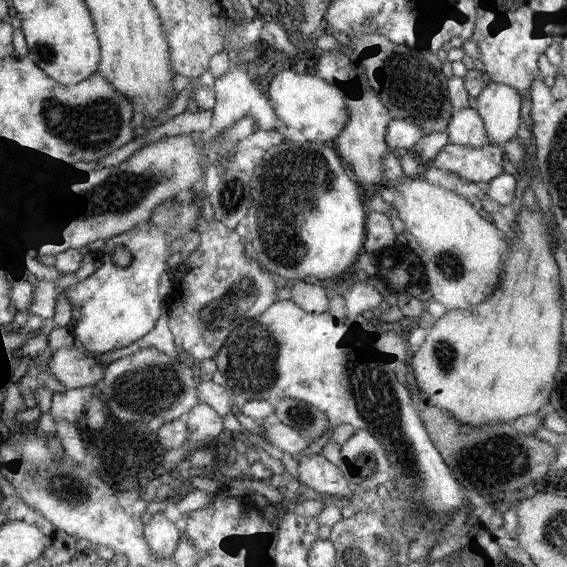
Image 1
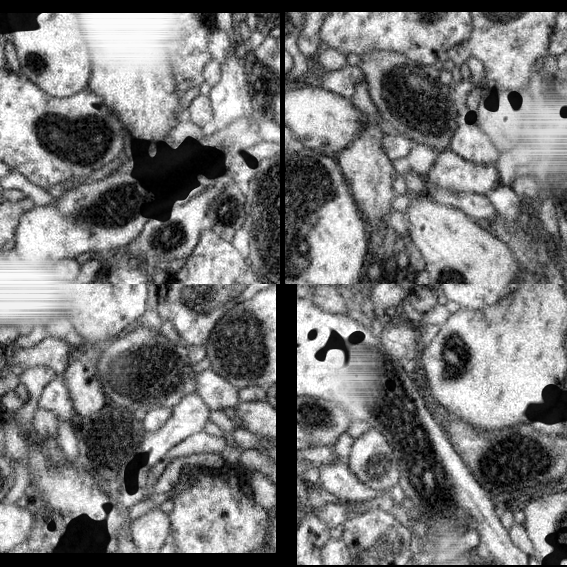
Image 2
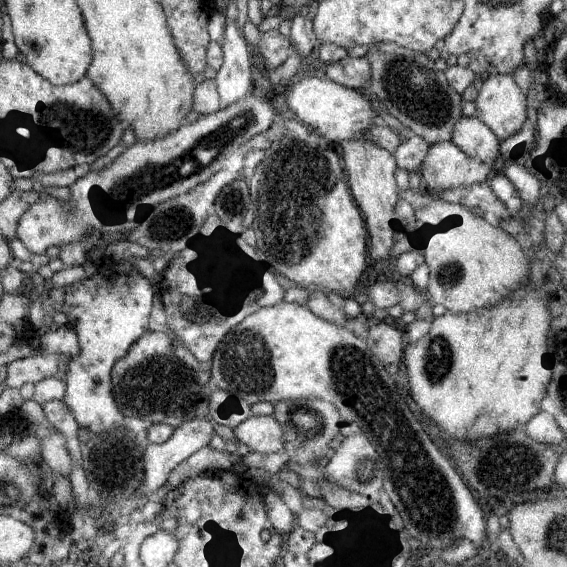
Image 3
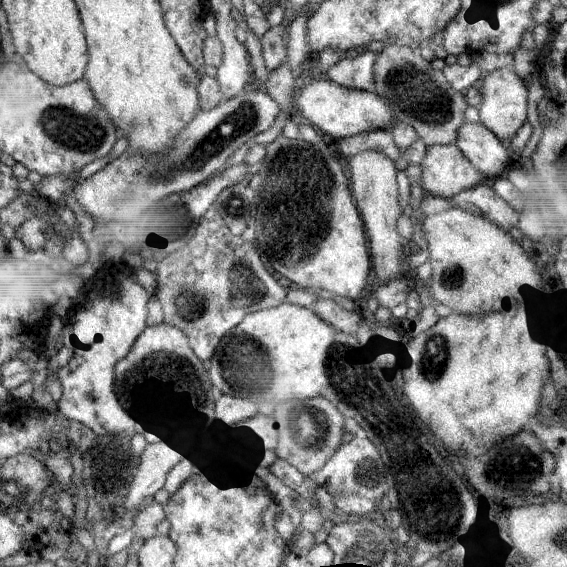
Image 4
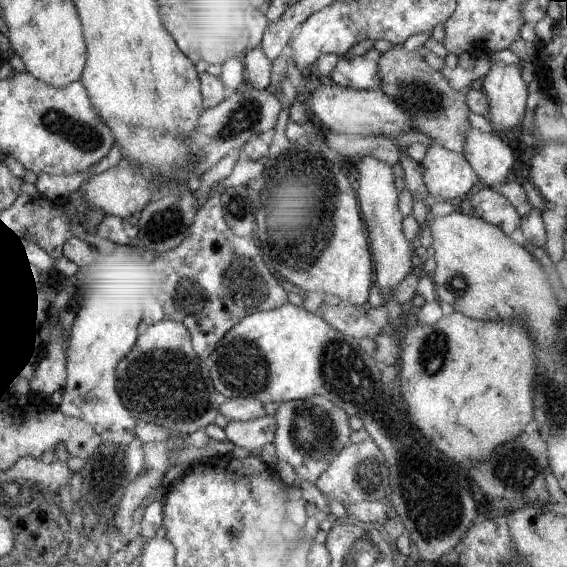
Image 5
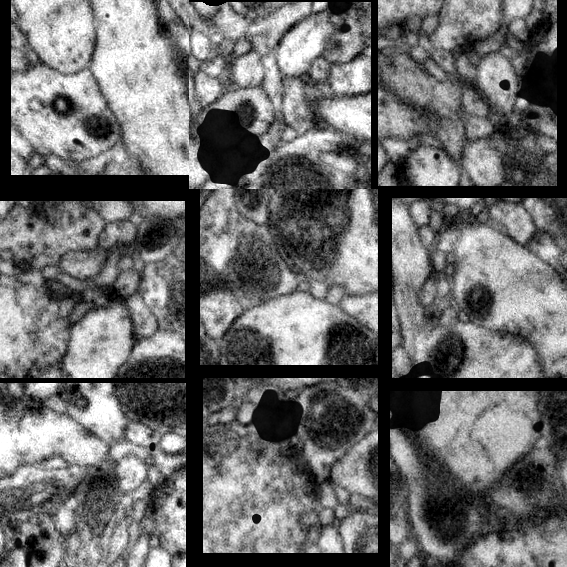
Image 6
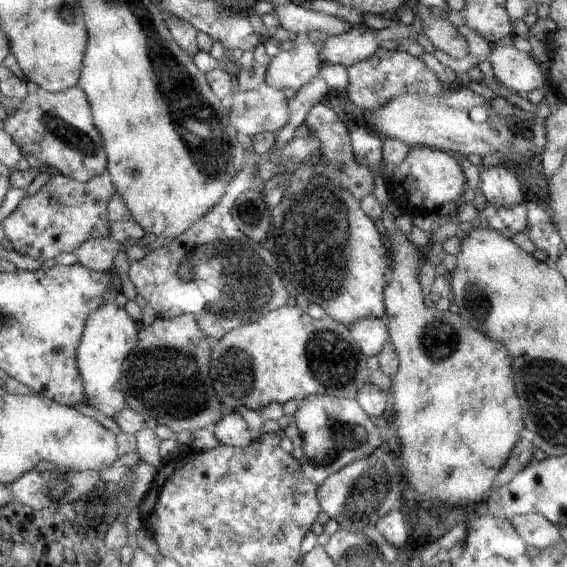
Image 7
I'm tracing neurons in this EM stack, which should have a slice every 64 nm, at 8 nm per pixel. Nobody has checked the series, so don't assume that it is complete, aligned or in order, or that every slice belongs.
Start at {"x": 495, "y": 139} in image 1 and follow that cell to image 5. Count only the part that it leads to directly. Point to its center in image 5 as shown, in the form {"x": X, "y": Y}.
{"x": 507, "y": 94}

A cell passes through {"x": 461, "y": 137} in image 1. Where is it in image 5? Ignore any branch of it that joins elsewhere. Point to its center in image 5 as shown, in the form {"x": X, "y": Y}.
{"x": 488, "y": 154}

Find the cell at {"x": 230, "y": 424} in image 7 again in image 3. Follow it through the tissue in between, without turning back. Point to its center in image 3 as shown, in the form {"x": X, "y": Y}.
{"x": 262, "y": 434}

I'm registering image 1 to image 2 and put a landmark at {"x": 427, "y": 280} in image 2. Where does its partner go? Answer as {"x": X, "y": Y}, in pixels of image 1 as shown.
{"x": 426, "y": 269}

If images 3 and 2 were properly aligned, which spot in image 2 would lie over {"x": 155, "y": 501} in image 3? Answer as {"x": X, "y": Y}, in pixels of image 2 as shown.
{"x": 147, "y": 486}

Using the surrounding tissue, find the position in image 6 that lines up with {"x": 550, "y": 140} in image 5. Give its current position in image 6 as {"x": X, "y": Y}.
{"x": 539, "y": 137}

